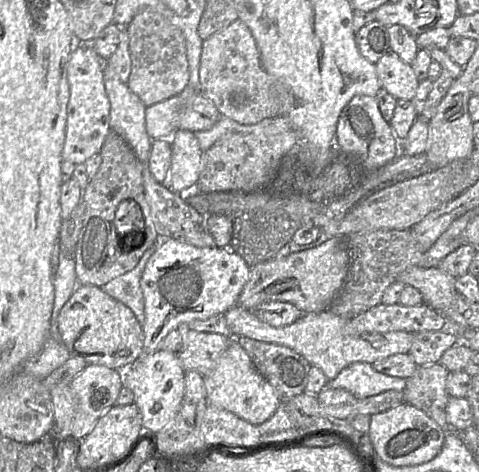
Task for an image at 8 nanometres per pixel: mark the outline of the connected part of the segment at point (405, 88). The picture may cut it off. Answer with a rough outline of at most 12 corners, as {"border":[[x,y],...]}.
{"border":[[390,51],[375,64],[382,88],[412,100],[419,80]]}

